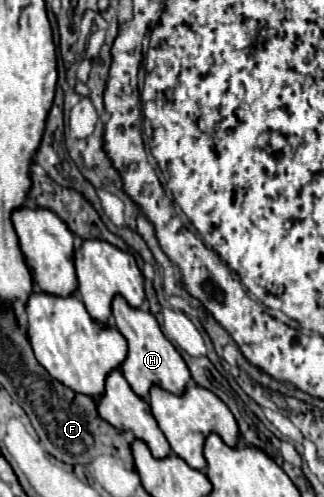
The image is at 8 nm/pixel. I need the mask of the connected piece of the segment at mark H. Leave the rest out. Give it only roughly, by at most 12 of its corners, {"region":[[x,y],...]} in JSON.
{"region":[[114,298],[122,374],[140,398],[180,396],[190,370],[150,312]]}

